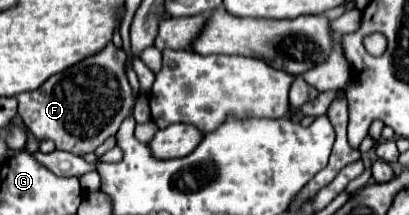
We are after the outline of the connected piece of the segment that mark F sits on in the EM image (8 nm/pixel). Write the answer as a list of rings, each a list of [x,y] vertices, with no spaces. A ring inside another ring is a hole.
[[[106,44],[104,52],[96,52],[96,56],[88,56],[88,60],[80,60],[80,64],[50,76],[36,92],[24,92],[18,98],[18,114],[26,128],[40,140],[52,140],[56,150],[76,156],[94,152],[108,136],[116,134],[132,106],[132,88],[126,78],[126,54],[114,44]]]

